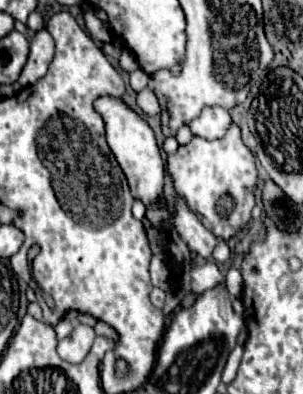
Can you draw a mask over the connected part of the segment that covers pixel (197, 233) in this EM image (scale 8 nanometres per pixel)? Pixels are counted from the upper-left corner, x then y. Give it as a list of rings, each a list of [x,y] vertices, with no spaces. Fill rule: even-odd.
[[[180,198],[176,202],[172,222],[174,222],[178,234],[182,236],[182,240],[188,244],[192,254],[196,254],[200,260],[212,260],[212,252],[218,244],[216,236],[210,234],[210,230],[206,230],[200,224],[200,220],[186,208],[186,204]]]

